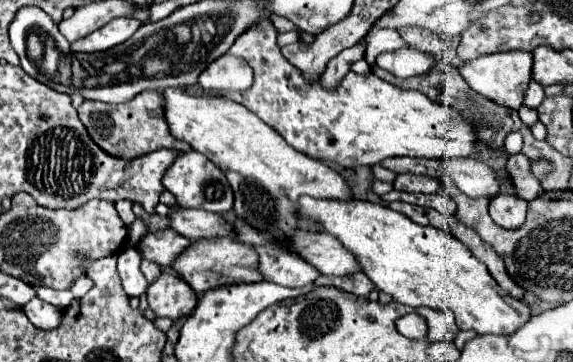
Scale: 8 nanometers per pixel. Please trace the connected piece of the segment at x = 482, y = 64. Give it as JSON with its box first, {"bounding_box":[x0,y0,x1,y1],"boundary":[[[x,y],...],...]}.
{"bounding_box":[458,52,532,110],"boundary":[[[496,52],[496,54],[484,54],[480,58],[472,58],[458,64],[458,72],[468,82],[468,86],[482,94],[484,98],[490,98],[492,102],[498,102],[500,106],[518,110],[524,94],[528,90],[530,72],[532,72],[532,54],[530,52]]]}

